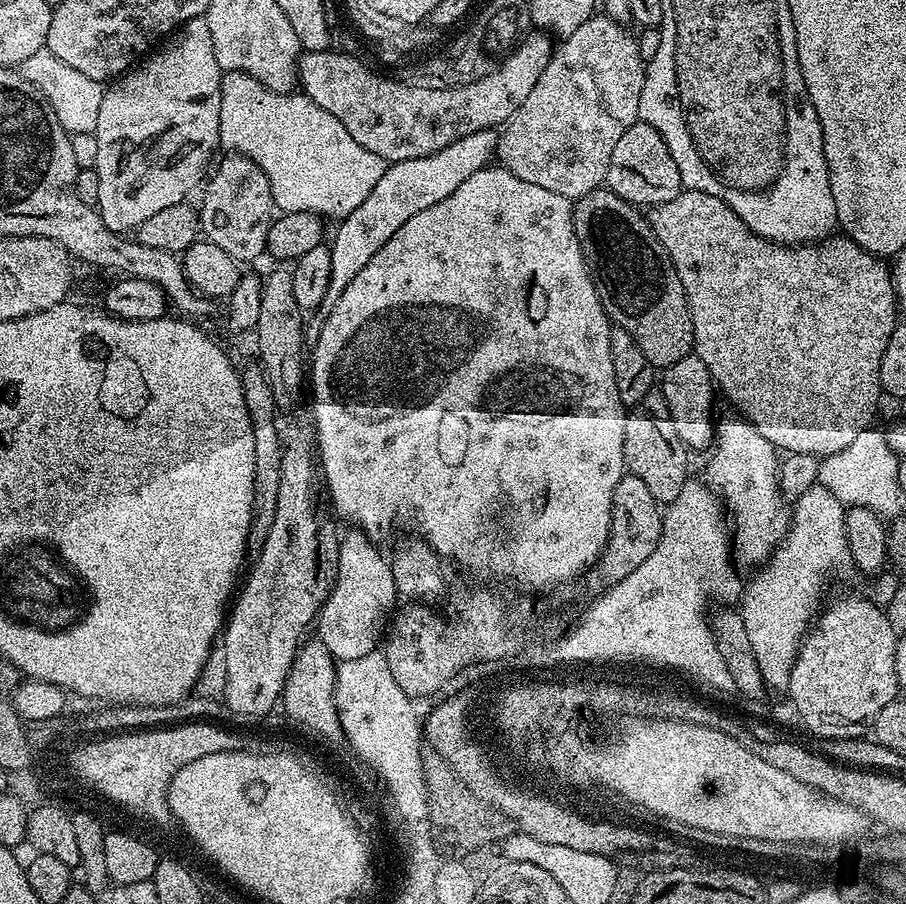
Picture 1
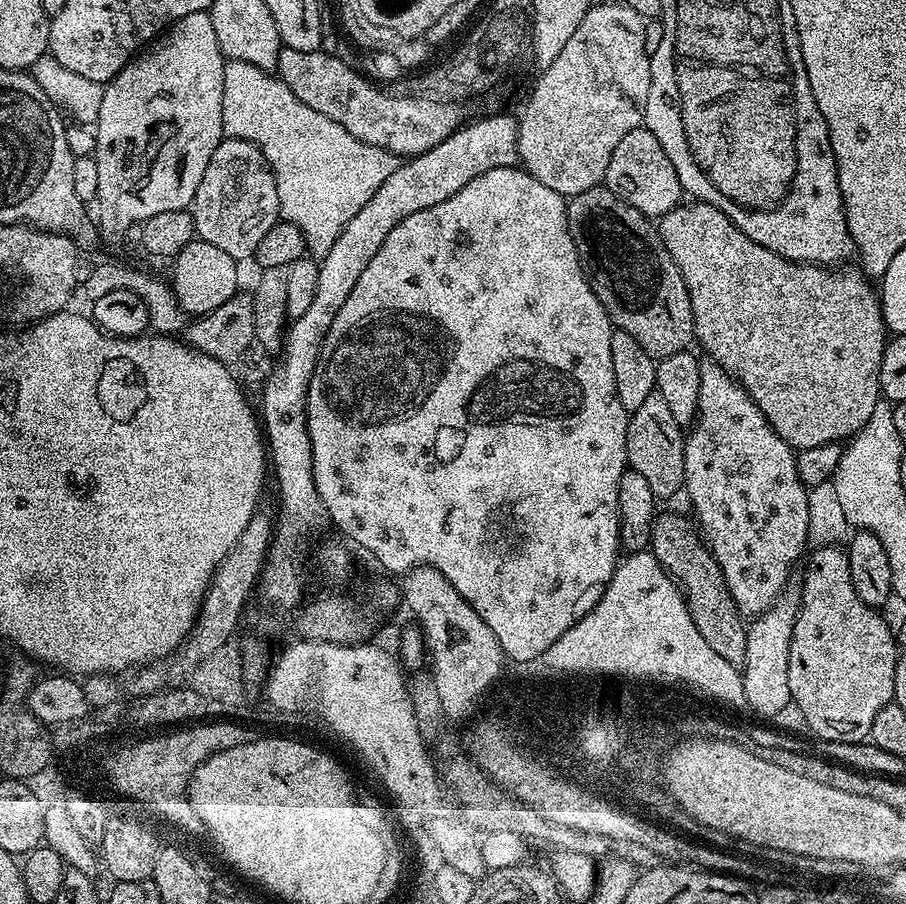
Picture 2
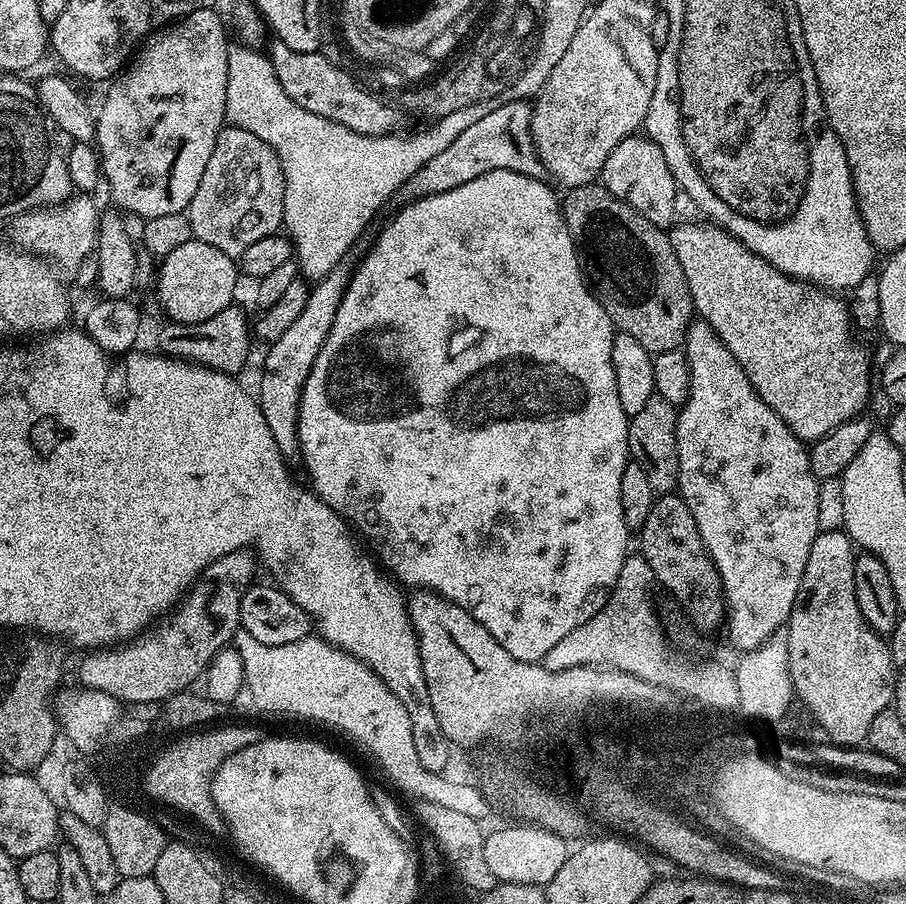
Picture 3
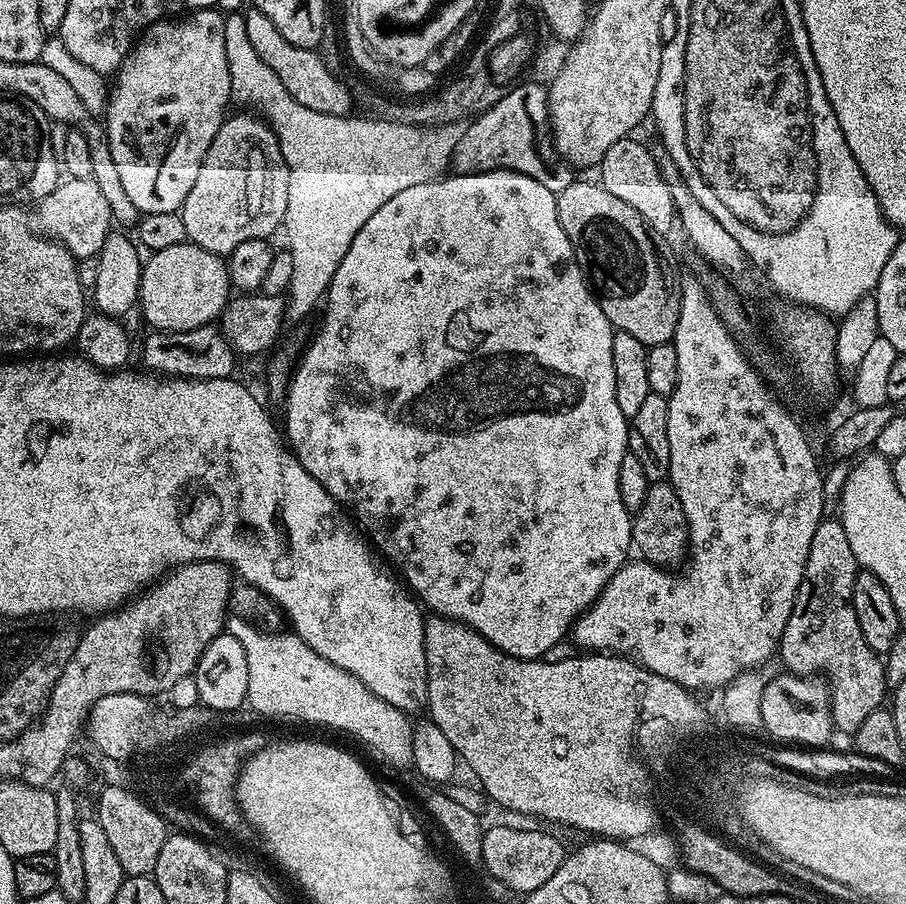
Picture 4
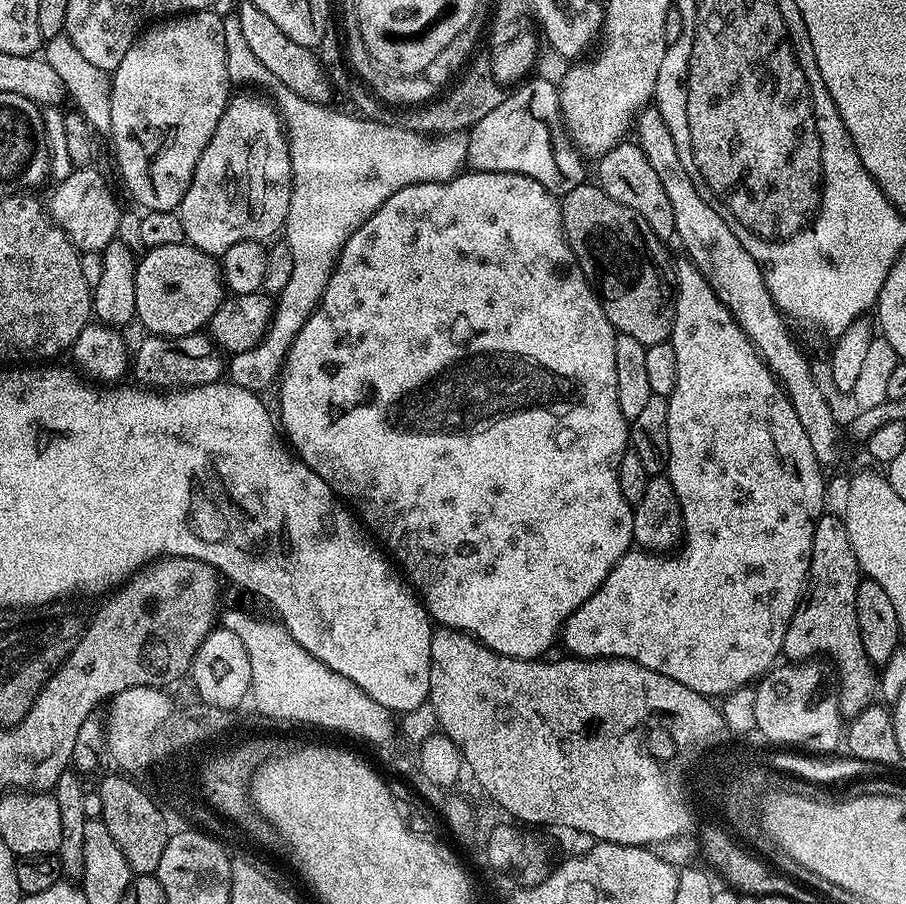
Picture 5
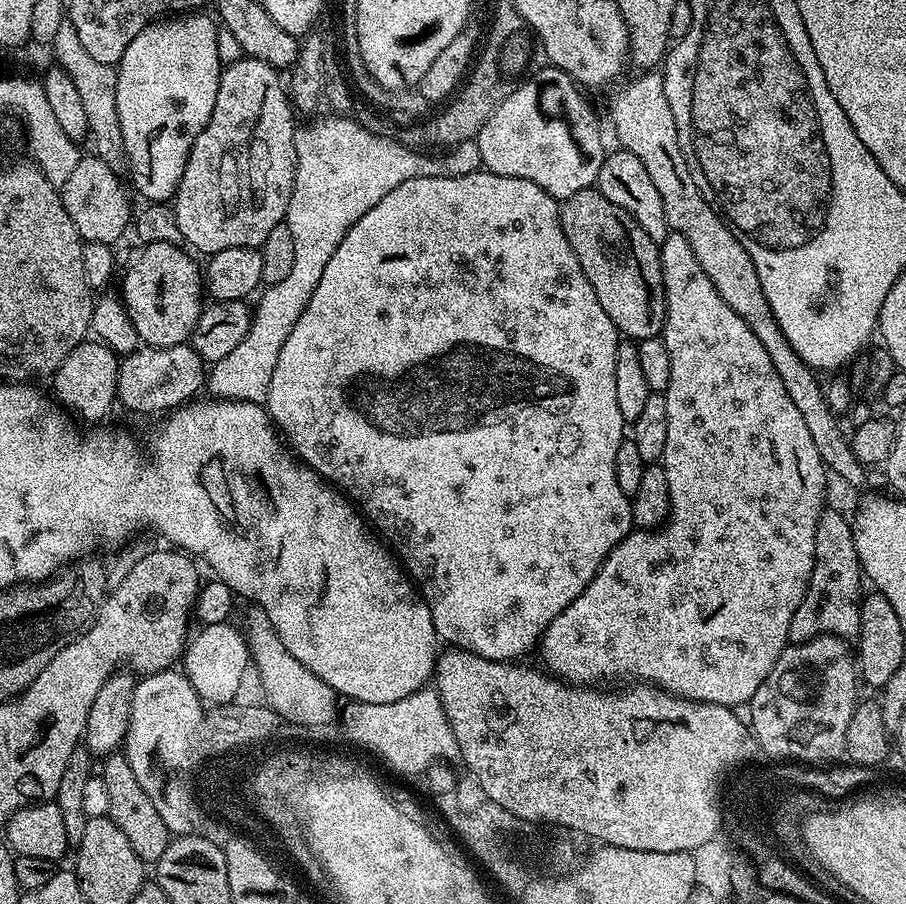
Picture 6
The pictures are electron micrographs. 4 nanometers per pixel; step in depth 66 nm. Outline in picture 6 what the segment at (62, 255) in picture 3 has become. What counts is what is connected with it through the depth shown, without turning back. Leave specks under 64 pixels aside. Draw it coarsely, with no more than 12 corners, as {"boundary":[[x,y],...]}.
{"boundary":[[81,155],[60,197],[81,240],[115,245],[134,207],[118,173]]}

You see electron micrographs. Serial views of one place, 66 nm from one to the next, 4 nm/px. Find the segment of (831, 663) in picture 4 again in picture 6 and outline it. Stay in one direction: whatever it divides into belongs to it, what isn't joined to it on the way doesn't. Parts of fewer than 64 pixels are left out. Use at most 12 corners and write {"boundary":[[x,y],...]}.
{"boundary":[[849,517],[818,518],[814,570],[789,641],[860,635]]}

